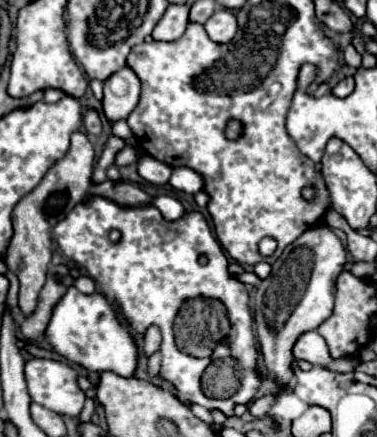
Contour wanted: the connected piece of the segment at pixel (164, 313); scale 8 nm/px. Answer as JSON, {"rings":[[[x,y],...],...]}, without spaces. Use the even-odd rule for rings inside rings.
{"rings":[[[88,196],[86,202],[76,204],[76,208],[52,228],[52,238],[56,240],[56,244],[60,246],[60,250],[66,254],[66,257],[73,260],[80,268],[84,268],[88,276],[98,284],[100,292],[110,302],[114,302],[118,306],[118,310],[122,312],[122,316],[128,322],[128,328],[130,328],[132,336],[144,338],[144,334],[146,334],[146,330],[150,326],[158,326],[160,328],[160,332],[162,332],[162,344],[160,344],[162,370],[160,370],[160,378],[164,378],[168,384],[172,384],[172,388],[176,390],[176,396],[180,400],[184,400],[188,404],[190,402],[200,404],[200,406],[204,406],[208,410],[218,408],[226,416],[232,416],[234,404],[248,404],[252,400],[252,396],[256,394],[256,390],[260,386],[260,374],[256,370],[258,350],[256,350],[256,340],[254,340],[254,330],[252,330],[254,320],[252,320],[252,314],[250,314],[250,296],[248,296],[248,290],[244,288],[244,284],[238,282],[228,272],[228,258],[226,258],[224,250],[220,248],[220,242],[216,240],[208,220],[200,212],[186,212],[182,218],[168,222],[168,220],[162,218],[160,210],[156,206],[152,206],[152,204],[128,208],[128,206],[120,206],[114,200],[108,200],[108,198],[102,198],[102,196]],[[110,230],[120,230],[122,232],[122,238],[120,238],[118,244],[110,244],[110,240],[108,240]],[[200,254],[208,256],[208,264],[206,266],[202,266],[198,262]],[[194,296],[216,298],[216,300],[224,302],[224,306],[228,308],[228,318],[230,318],[232,330],[230,330],[230,334],[226,336],[226,340],[224,340],[222,345],[222,347],[226,347],[225,351],[228,352],[228,355],[224,355],[224,357],[228,356],[238,360],[238,364],[242,366],[244,374],[242,374],[242,384],[240,384],[238,392],[234,396],[226,398],[226,400],[208,398],[208,396],[204,396],[204,392],[200,388],[200,378],[202,378],[206,366],[212,360],[221,358],[222,355],[217,355],[221,351],[217,352],[216,347],[210,358],[194,358],[194,356],[182,354],[176,348],[176,342],[174,342],[172,324],[174,324],[176,312],[178,312],[178,308],[182,306],[182,302],[186,298],[194,298]]]}

